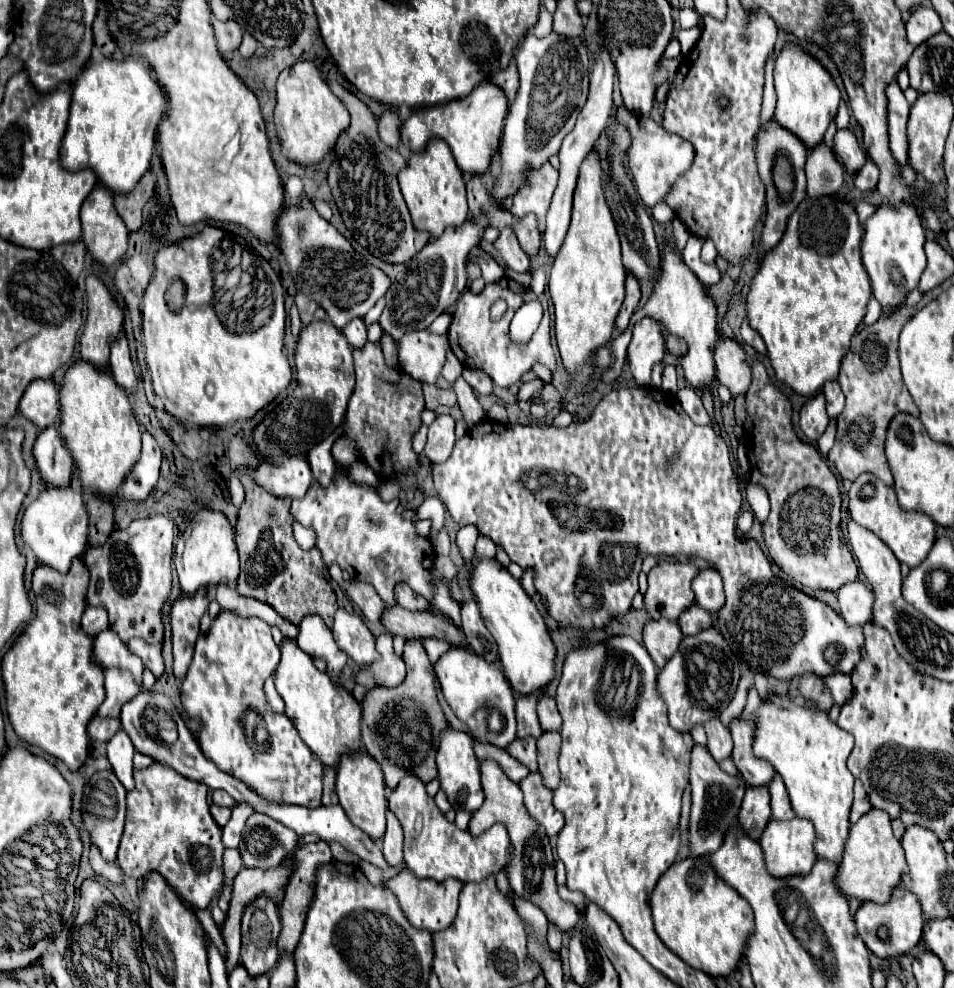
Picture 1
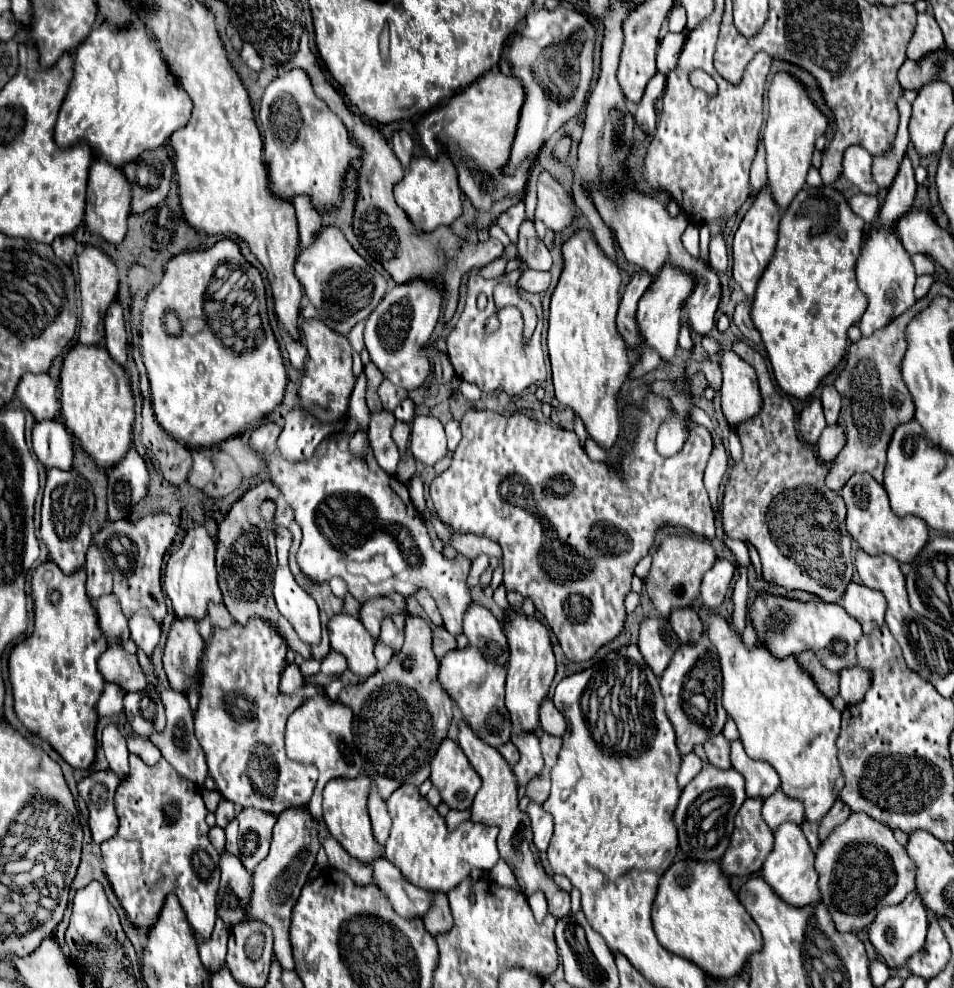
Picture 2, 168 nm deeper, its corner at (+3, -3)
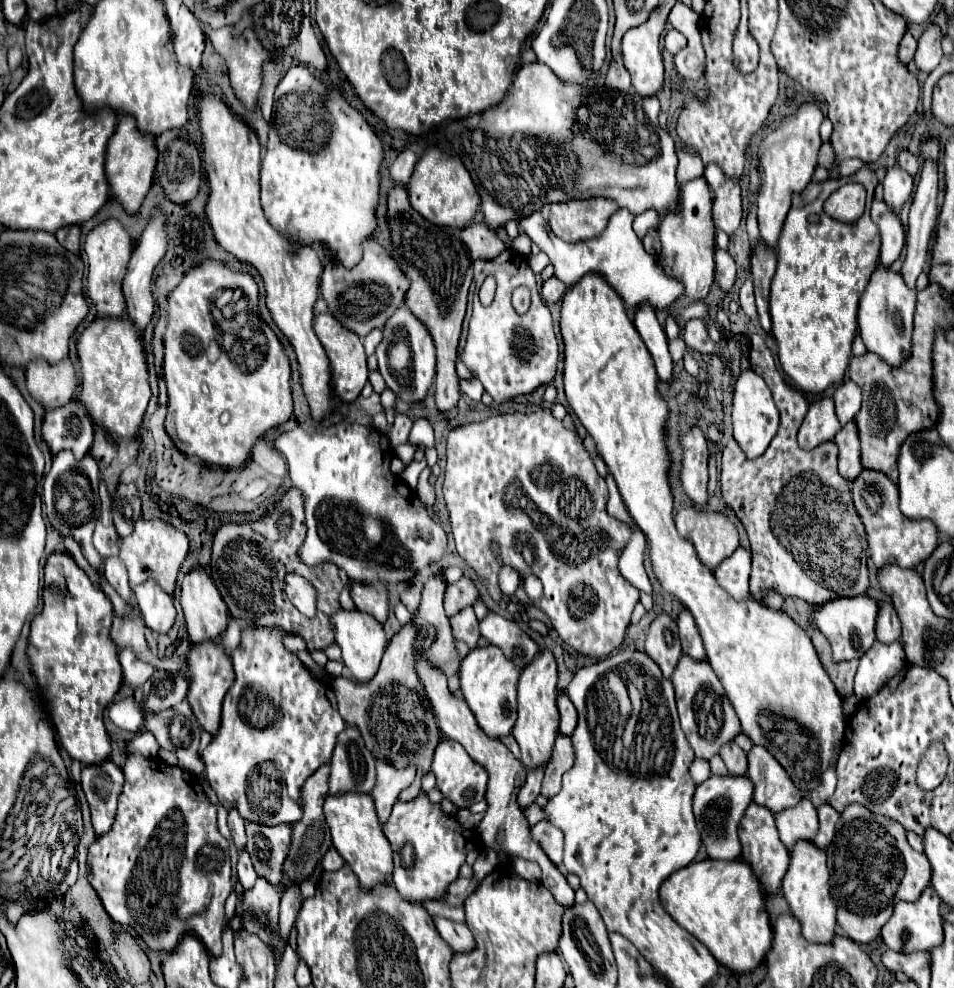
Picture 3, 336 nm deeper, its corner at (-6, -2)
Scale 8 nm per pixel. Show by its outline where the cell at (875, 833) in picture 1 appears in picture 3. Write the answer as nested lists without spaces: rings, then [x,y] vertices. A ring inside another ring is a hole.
[[[859,804],[845,808],[837,822],[835,838],[825,852],[831,872],[829,888],[837,906],[837,924],[857,944],[869,944],[879,938],[893,906],[899,900],[915,902],[931,880],[927,856],[907,844],[903,826]]]

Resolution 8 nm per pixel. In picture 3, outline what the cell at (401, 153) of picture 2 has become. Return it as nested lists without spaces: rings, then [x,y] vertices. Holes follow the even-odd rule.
[[[403,150],[399,154],[399,158],[393,162],[391,166],[391,180],[393,182],[399,182],[399,184],[407,184],[411,174],[413,174],[413,168],[415,168],[415,162],[417,162],[417,156],[415,152],[411,150]]]

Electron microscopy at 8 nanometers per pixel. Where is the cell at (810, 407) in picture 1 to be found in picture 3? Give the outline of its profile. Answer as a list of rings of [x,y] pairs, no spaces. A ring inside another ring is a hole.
[[[825,396],[809,406],[809,412],[799,428],[799,446],[803,450],[813,450],[823,442],[833,440],[839,430],[841,430],[841,424],[835,416],[833,400]]]

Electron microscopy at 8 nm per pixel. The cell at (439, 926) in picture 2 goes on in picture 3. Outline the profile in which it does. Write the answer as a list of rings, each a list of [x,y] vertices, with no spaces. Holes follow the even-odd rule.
[[[435,918],[435,926],[439,924],[439,934],[441,938],[455,950],[455,952],[469,952],[475,948],[475,940],[471,930],[455,920],[447,918]],[[439,920],[439,922],[437,922]]]

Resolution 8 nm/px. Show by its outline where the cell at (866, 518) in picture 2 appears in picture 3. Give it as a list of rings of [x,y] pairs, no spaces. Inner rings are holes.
[[[863,470],[853,480],[853,502],[857,508],[857,514],[865,526],[867,542],[869,542],[869,554],[877,568],[895,562],[899,566],[913,568],[921,562],[925,562],[931,552],[937,548],[937,528],[931,520],[909,520],[899,510],[899,492],[897,486],[877,470]]]

